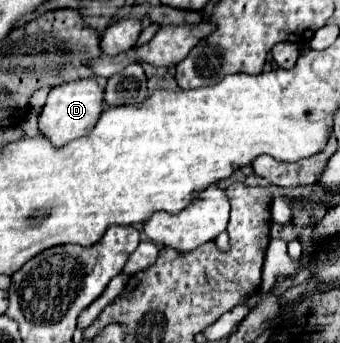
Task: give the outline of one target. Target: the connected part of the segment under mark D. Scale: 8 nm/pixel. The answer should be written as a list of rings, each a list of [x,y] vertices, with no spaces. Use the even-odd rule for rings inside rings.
[[[83,78],[69,84],[61,84],[49,92],[47,104],[39,114],[39,134],[49,138],[55,148],[63,148],[63,144],[79,136],[87,136],[97,124],[101,112],[103,112],[103,88],[99,86],[97,78]]]

